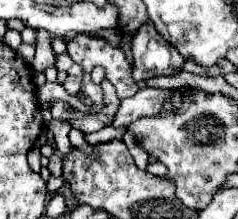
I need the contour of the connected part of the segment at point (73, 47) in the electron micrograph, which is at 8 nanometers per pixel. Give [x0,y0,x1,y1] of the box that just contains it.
[67,36,137,98]

